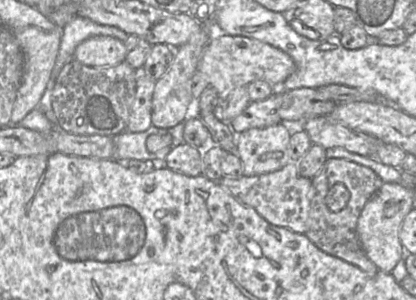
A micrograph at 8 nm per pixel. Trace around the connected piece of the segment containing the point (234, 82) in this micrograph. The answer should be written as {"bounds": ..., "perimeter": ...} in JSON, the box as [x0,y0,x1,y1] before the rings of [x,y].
{"bounds":[197,34,295,100],"perimeter":[[[216,34],[210,39],[199,60],[197,72],[206,76],[221,100],[227,100],[232,91],[241,86],[263,80],[279,87],[295,70],[293,59],[284,51],[258,40],[243,36]]]}

